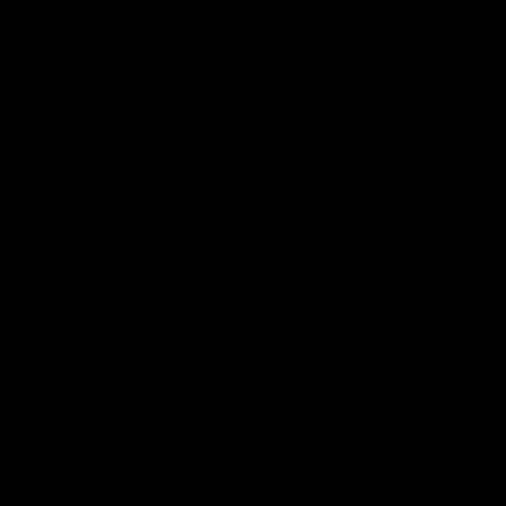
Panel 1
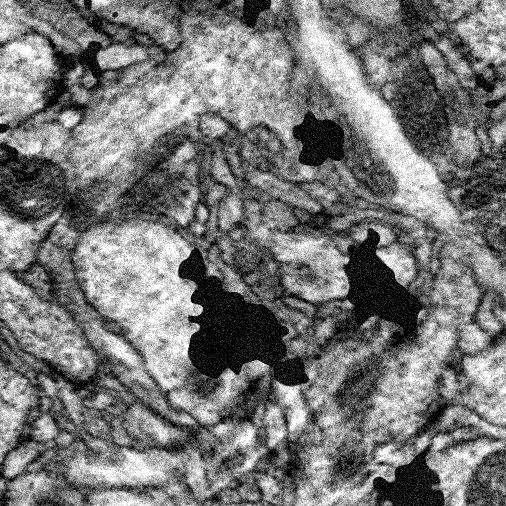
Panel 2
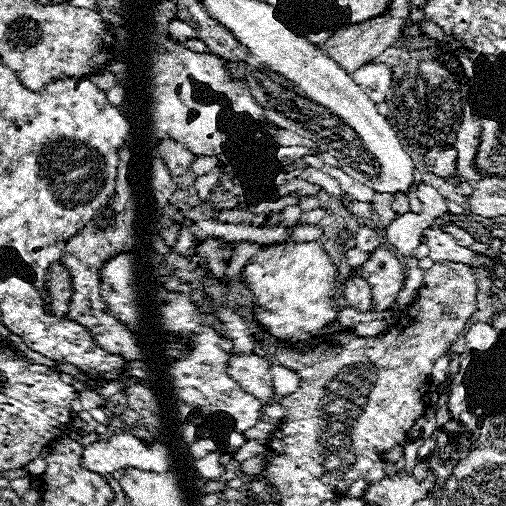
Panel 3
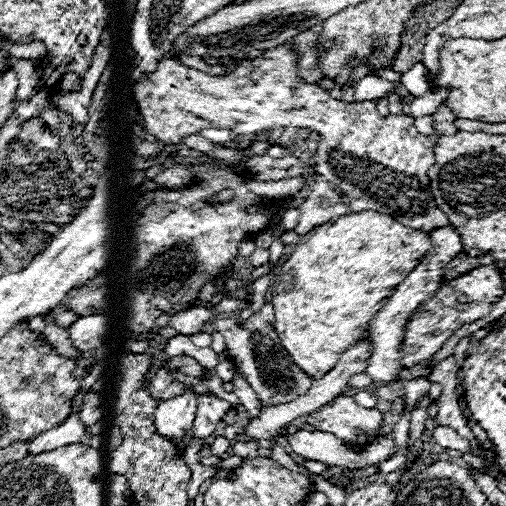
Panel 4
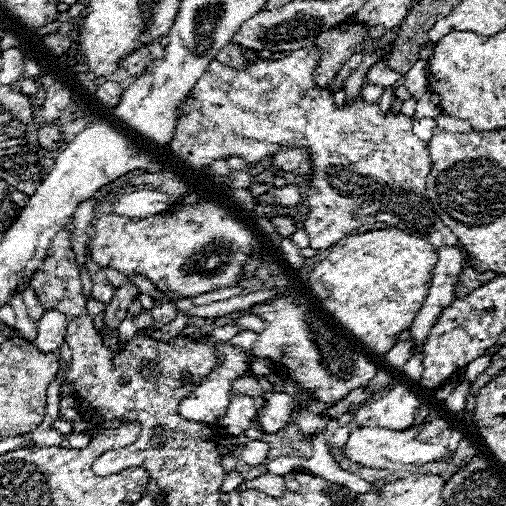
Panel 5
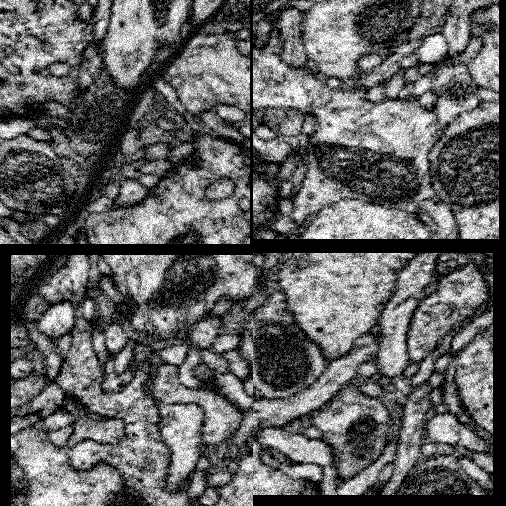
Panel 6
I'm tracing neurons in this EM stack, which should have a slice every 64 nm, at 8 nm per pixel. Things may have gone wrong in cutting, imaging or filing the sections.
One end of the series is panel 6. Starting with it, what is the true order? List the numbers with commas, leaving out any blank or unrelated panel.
6, 4, 5, 2, 3

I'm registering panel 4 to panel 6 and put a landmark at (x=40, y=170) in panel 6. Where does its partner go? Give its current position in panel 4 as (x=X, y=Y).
(x=44, y=177)

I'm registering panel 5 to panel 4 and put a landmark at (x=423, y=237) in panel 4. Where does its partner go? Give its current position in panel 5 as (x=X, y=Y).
(x=432, y=250)

